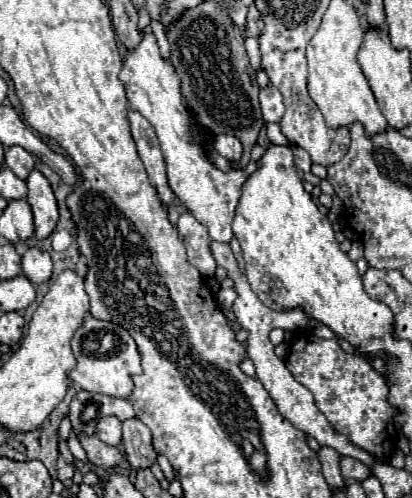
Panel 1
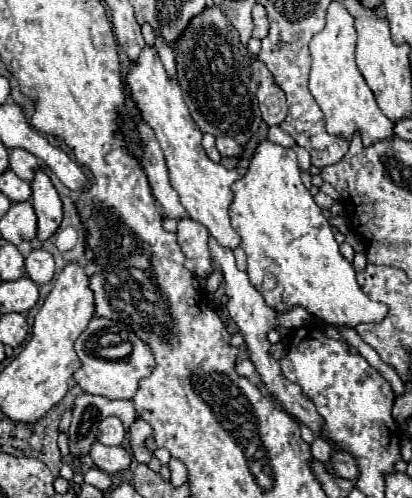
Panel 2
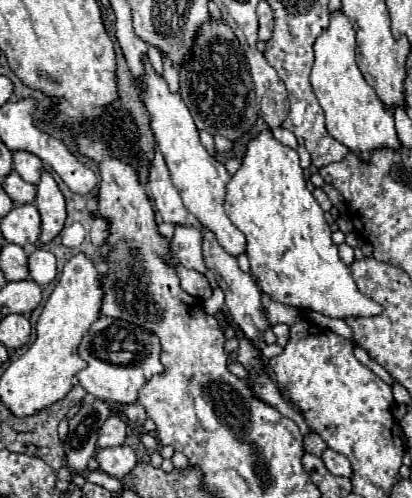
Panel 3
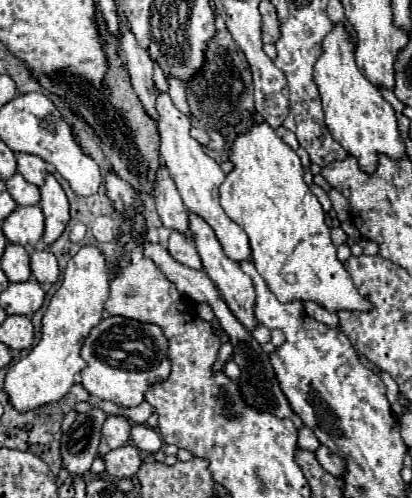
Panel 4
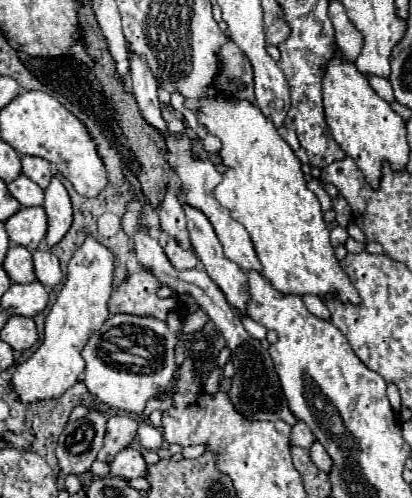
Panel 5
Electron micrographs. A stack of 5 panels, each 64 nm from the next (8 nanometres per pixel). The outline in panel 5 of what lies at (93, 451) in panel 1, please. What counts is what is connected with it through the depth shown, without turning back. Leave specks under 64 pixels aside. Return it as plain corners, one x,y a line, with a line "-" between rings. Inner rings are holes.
128,446
128,448
120,450
114,456
114,460
110,462
110,474
126,478
126,480
144,476
144,468
146,468
146,462
134,446

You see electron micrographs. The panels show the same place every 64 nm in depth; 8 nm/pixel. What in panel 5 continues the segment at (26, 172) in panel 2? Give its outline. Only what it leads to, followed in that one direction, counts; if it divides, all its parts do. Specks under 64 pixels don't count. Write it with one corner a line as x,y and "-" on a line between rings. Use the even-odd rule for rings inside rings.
22,156
22,174
36,182
40,188
46,188
52,178
50,164
38,156

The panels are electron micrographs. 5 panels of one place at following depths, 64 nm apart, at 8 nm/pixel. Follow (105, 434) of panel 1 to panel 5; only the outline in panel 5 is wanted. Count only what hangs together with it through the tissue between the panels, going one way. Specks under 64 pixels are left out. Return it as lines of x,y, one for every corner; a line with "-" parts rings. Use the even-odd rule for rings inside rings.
110,416
106,426
104,446
98,452
98,460
110,462
116,452
124,450
134,440
136,428
138,428
138,420
134,420
132,416

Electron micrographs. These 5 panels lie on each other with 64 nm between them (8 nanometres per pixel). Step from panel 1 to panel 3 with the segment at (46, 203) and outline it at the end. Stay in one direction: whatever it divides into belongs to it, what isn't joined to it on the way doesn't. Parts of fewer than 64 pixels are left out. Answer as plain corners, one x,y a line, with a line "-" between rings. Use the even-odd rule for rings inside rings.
44,170
40,176
40,182
36,184
36,200
34,200
40,218
42,218
42,232
40,242
50,242
64,226
66,220
66,206
64,196
58,190
54,178

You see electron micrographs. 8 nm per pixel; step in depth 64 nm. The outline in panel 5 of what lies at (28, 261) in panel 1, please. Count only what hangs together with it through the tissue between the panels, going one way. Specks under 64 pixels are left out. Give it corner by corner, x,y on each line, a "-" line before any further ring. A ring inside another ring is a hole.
42,250
34,252
34,272
36,272
36,278
44,286
56,286
62,280
58,258
48,250
46,252
42,252

